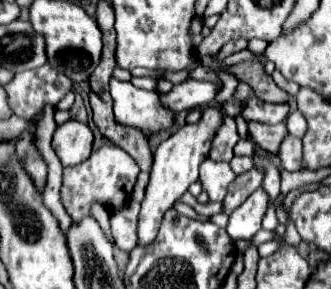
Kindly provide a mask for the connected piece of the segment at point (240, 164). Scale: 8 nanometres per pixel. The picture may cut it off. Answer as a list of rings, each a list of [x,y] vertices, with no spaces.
[[[235,156],[229,164],[231,164],[231,170],[235,174],[243,174],[243,172],[253,168],[253,158],[249,158],[249,156]]]

